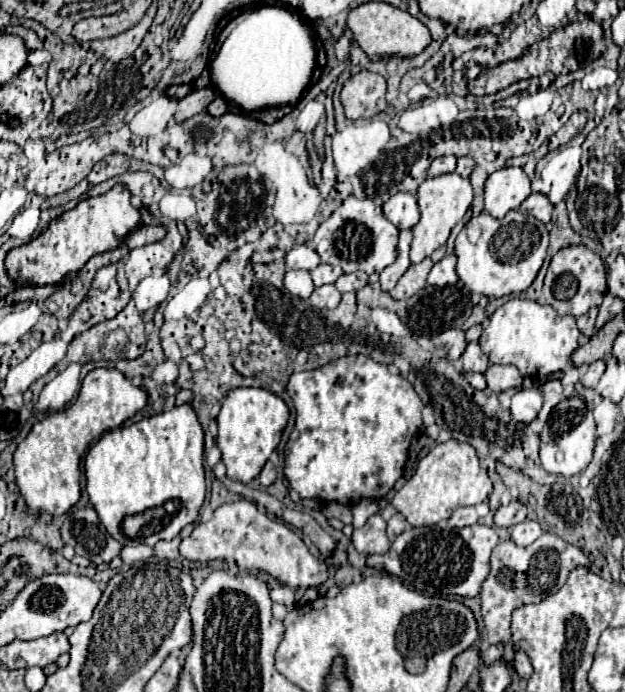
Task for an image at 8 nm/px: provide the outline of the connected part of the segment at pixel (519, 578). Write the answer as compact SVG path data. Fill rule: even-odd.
M543 533L529 547L519 547L513 541L499 543L491 555L491 573L479 593L489 643L505 645L511 639L511 613L521 605L543 601L549 593L559 591L565 585L567 575L581 565L589 565L589 559L583 555L583 551L565 543L553 533Z

